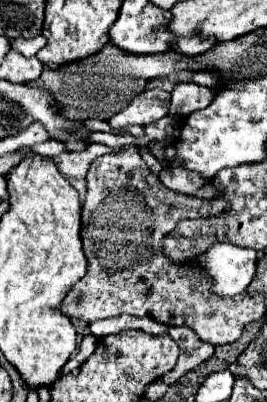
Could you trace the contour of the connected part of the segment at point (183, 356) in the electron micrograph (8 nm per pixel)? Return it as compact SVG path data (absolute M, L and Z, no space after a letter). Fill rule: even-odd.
M170 326L168 334L180 346L180 358L178 358L176 366L162 376L162 380L166 384L174 384L182 374L186 374L188 370L196 368L206 358L210 358L212 352L214 352L214 346L208 346L208 344L200 342L198 336L196 336L196 332L192 332L190 328L184 328L184 326L180 326L180 328L178 326Z

